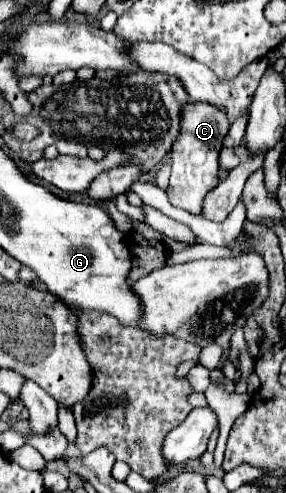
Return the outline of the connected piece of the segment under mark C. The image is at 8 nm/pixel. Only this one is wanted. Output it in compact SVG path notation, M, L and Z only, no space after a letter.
M184 103L184 111L180 117L180 135L176 137L176 143L172 143L172 175L170 183L166 187L168 201L174 207L180 207L192 215L202 213L204 195L212 191L212 187L218 185L218 155L222 145L226 143L226 135L230 129L230 121L220 111L220 107L212 107L210 103Z

